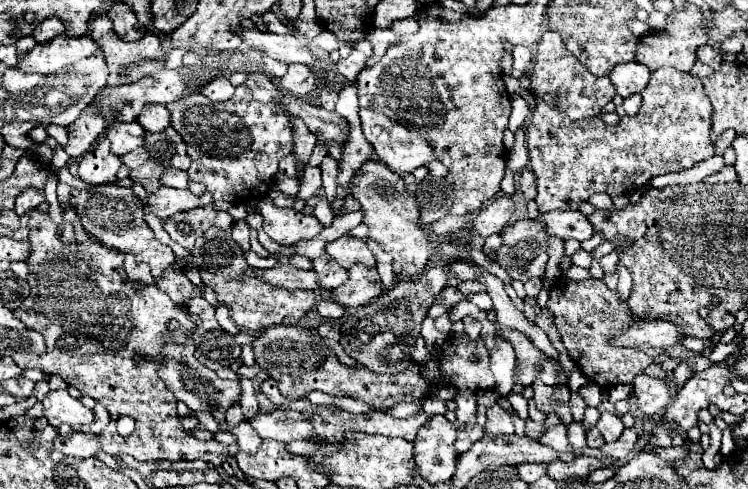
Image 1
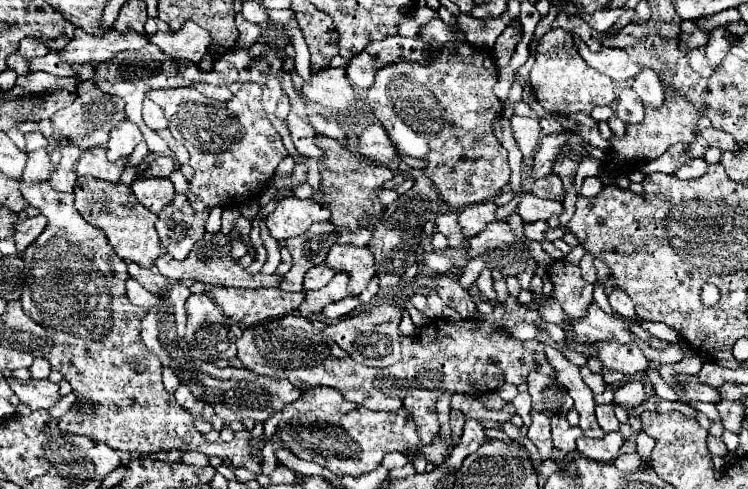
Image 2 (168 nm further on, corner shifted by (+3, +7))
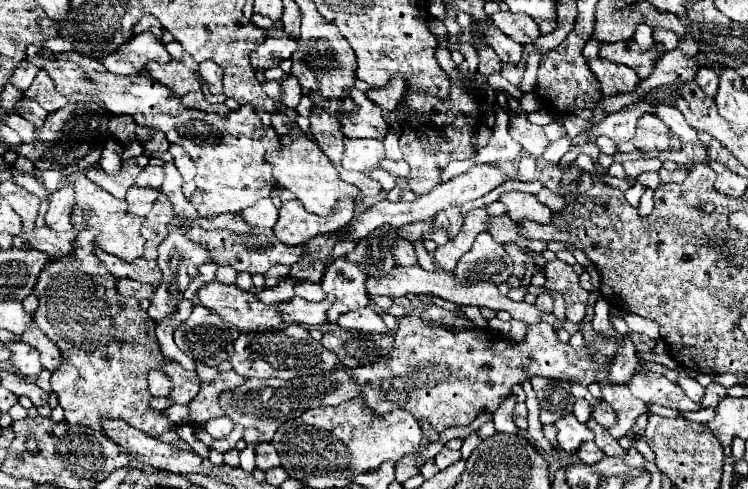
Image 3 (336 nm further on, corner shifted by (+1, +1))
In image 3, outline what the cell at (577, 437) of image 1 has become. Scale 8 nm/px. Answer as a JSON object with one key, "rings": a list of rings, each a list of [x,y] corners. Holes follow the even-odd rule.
{"rings":[[[575,400],[575,408],[573,408],[573,414],[579,422],[587,422],[589,414],[591,414],[591,406],[587,400]]]}

